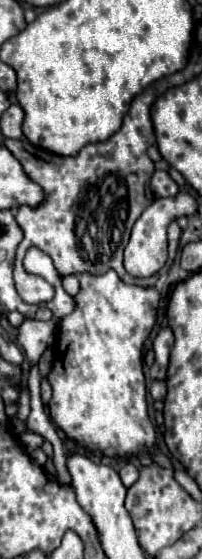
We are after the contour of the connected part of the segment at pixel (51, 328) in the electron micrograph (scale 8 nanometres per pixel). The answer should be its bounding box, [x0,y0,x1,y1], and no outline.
[17,319,57,365]

